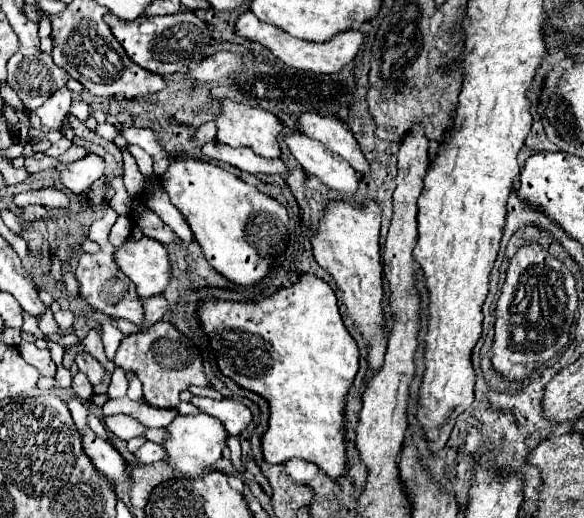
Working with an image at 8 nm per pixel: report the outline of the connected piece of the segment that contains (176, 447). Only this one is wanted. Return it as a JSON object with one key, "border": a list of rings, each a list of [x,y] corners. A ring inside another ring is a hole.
{"border":[[[177,415],[167,427],[167,439],[163,441],[163,447],[167,451],[167,463],[171,469],[179,471],[185,477],[199,477],[205,475],[213,463],[223,455],[223,447],[227,441],[227,431],[219,423],[219,419],[211,415]]]}

